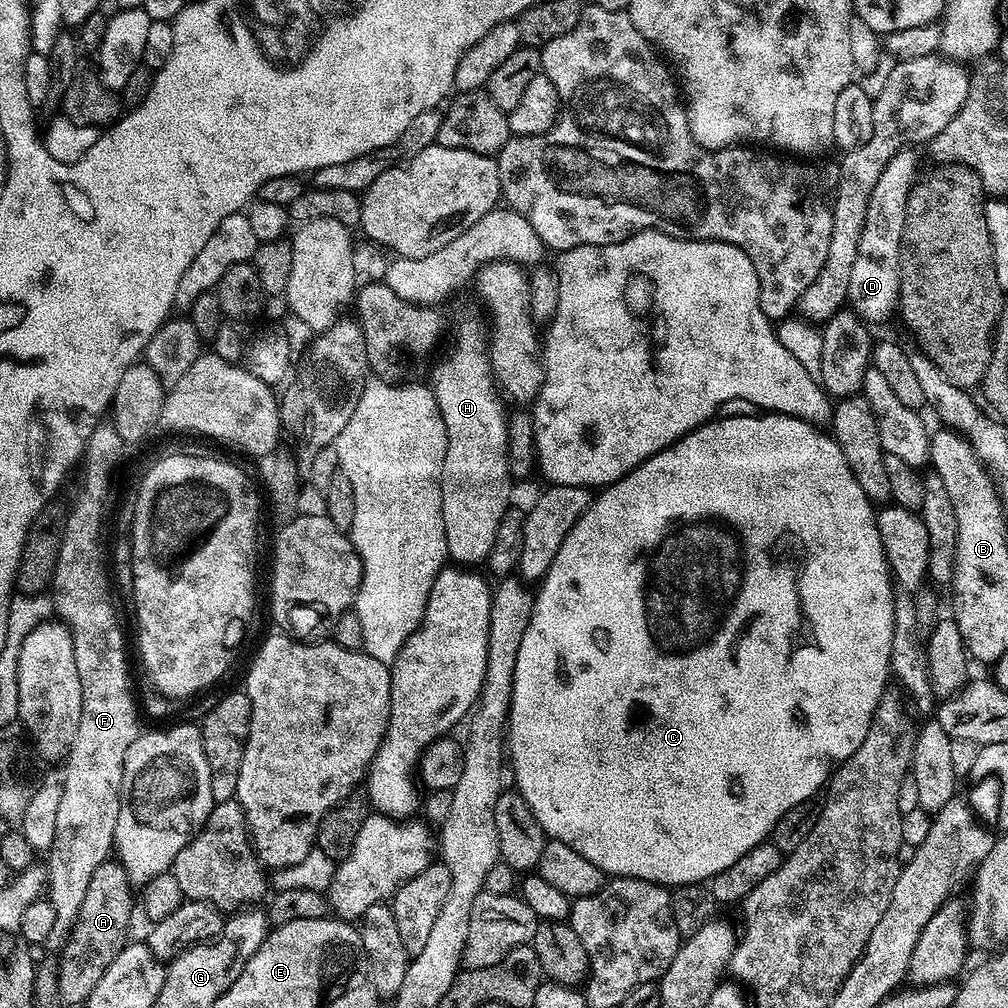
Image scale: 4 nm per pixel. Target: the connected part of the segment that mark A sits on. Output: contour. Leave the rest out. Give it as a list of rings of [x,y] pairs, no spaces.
[[[109,858],[102,862],[102,866],[98,866],[98,870],[94,870],[94,874],[90,874],[86,902],[82,902],[82,910],[78,910],[78,922],[62,949],[62,962],[58,964],[58,996],[65,1005],[83,1005],[88,1001],[106,966],[110,966],[124,945],[129,943],[128,927],[132,924],[132,908],[134,912],[134,885],[128,879],[128,871],[115,859]]]

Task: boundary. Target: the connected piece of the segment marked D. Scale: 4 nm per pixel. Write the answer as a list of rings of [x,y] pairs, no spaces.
[[[905,146],[886,162],[886,170],[878,174],[874,194],[870,194],[870,206],[866,206],[866,222],[862,226],[848,291],[848,304],[865,322],[886,319],[900,303],[900,239],[906,226],[906,202],[918,179],[916,152],[915,147]]]

